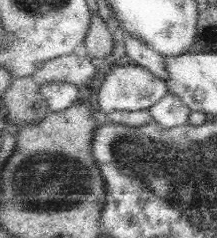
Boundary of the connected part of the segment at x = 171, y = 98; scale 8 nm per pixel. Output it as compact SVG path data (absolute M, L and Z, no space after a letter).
M170 92L157 103L154 103L149 111L152 113L155 122L166 129L188 124L192 113L189 105L181 97Z

